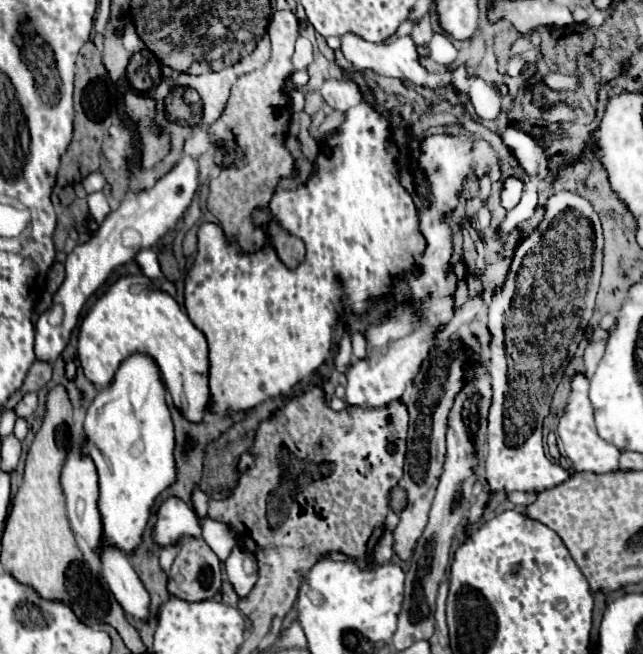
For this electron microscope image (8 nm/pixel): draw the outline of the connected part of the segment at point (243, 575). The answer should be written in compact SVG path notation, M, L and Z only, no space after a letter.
M234 547L230 557L224 561L224 569L238 597L246 597L258 579L258 565L256 565L254 553L242 547Z

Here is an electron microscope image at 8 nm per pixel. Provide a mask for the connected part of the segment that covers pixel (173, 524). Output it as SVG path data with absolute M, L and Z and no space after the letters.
M168 497L156 511L156 525L152 527L152 533L160 547L180 545L184 537L200 537L200 531L200 521L194 509L180 497Z

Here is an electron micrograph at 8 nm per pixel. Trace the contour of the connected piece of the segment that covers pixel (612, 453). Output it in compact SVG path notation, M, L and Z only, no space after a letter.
M576 373L572 377L568 403L566 403L564 413L562 413L562 417L558 421L558 427L556 427L556 441L558 441L558 447L560 447L562 455L568 457L574 463L576 471L610 473L610 471L618 469L620 449L616 445L604 441L596 433L596 425L594 425L594 417L592 417L592 405L590 405L590 399L588 399L588 387L590 387L590 381L588 381L586 373Z

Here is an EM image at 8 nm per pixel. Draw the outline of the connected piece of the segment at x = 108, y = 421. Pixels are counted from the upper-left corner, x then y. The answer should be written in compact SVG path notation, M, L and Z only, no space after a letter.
M134 353L120 363L110 385L104 387L94 397L90 407L86 409L84 433L88 439L84 445L84 453L88 453L94 459L98 477L100 477L98 507L104 517L104 543L116 545L118 549L132 553L142 539L146 521L150 517L150 507L152 507L156 495L176 481L174 427L172 427L170 409L166 403L166 385L162 381L160 367L156 365L156 361L150 355Z

